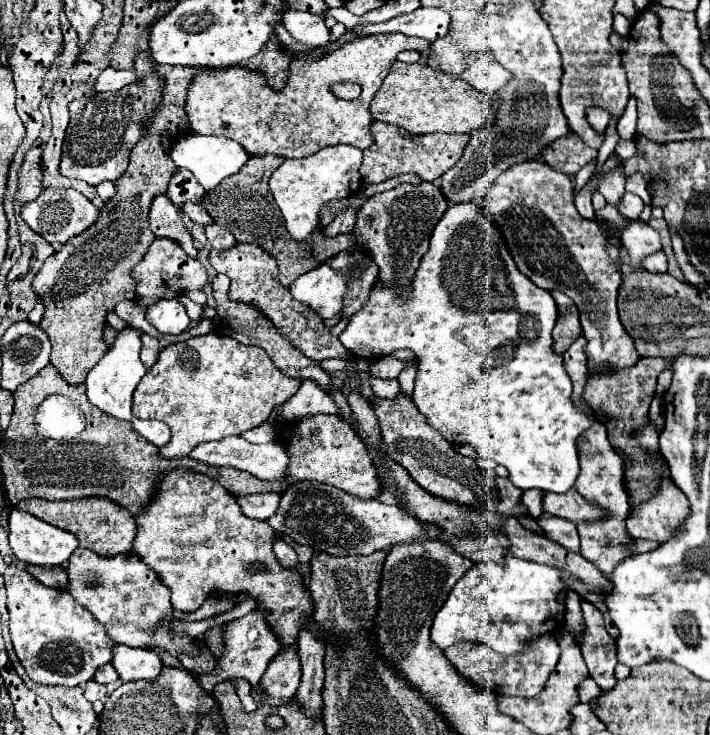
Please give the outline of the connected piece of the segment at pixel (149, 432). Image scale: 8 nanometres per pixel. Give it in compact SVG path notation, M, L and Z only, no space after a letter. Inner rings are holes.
M136 419L132 425L142 437L150 439L158 447L164 447L170 441L170 429L160 421L140 421L140 419Z

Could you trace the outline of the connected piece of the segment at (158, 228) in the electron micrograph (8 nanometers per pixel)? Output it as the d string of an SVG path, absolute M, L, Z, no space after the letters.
M160 195L152 201L152 209L150 209L150 229L156 237L164 237L164 239L172 239L176 241L190 257L196 257L198 251L192 243L192 237L188 233L188 229L184 227L184 221L178 213L178 209L172 205L172 201L168 201L166 195Z

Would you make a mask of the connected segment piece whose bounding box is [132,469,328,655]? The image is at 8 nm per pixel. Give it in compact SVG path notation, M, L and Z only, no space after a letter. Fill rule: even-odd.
M172 469L158 479L152 501L148 501L148 505L144 505L136 515L136 537L132 553L138 555L148 565L148 569L154 571L156 577L160 577L164 585L168 585L172 593L172 605L180 613L192 613L194 609L198 609L212 591L234 595L246 593L248 597L256 599L258 611L268 611L266 623L280 641L280 651L276 655L284 653L286 649L298 647L296 639L302 629L308 629L316 639L320 639L324 647L328 647L328 637L320 631L320 625L314 619L316 603L312 601L310 591L304 585L302 575L296 569L286 569L280 565L278 557L272 551L272 543L274 529L266 521L244 517L232 493L228 493L218 481L192 469Z

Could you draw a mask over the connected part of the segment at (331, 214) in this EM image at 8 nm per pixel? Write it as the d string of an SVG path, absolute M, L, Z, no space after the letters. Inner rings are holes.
M264 155L264 157L250 157L246 161L246 165L236 173L236 175L230 175L226 177L216 189L204 193L202 197L202 207L208 211L208 215L214 219L214 223L222 225L224 229L228 229L236 241L240 243L254 243L254 245L260 245L264 247L270 255L276 257L278 261L278 269L280 269L280 283L290 287L292 281L296 281L300 275L316 269L316 251L324 251L324 263L338 255L340 251L346 251L354 245L354 237L352 235L336 235L336 237L326 237L322 233L322 229L326 225L330 225L336 217L338 211L346 209L348 205L364 205L366 197L364 195L356 195L352 199L336 199L336 201L330 201L322 207L320 211L320 223L316 227L316 231L304 239L304 241L294 241L284 225L284 217L270 193L270 187L268 187L268 179L272 175L272 171L284 163L286 157L280 157L280 155Z

